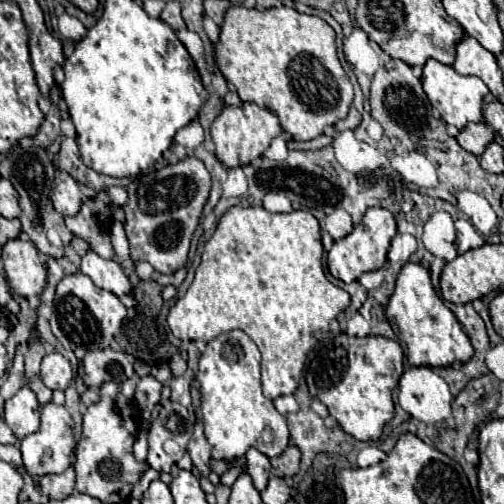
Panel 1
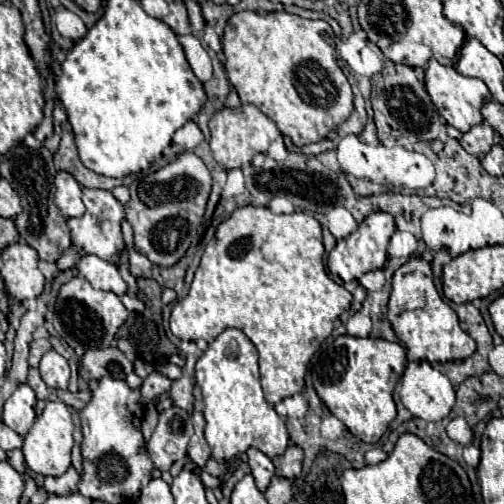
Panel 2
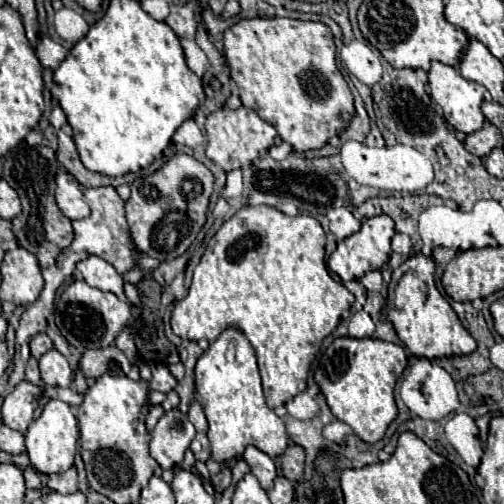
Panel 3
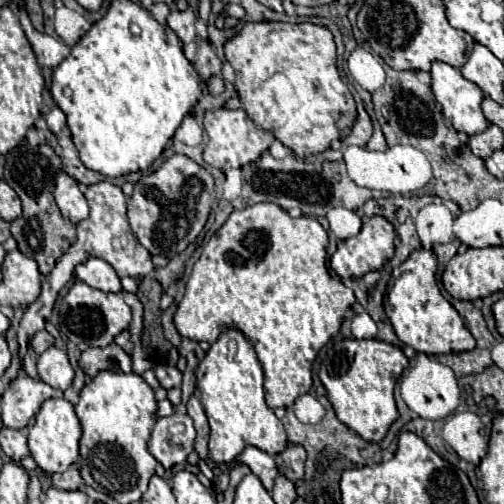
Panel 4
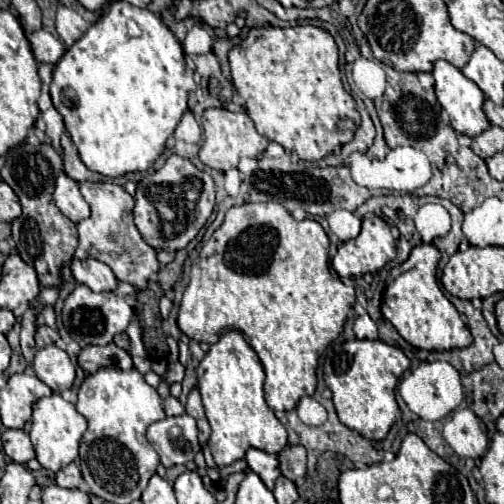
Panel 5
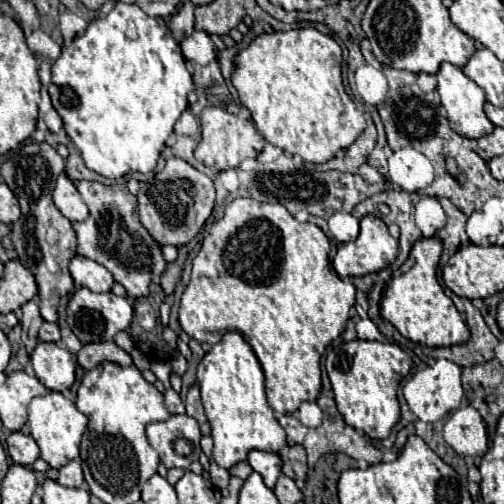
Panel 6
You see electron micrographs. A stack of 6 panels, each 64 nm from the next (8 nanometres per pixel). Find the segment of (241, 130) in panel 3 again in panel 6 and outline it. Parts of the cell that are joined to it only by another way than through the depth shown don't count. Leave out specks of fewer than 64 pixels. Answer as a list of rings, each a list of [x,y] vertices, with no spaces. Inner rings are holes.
[[[216,106],[202,110],[200,128],[202,128],[202,138],[200,138],[198,146],[194,148],[194,156],[198,162],[202,162],[214,170],[236,168],[236,166],[240,166],[240,162],[244,158],[256,158],[260,154],[260,150],[264,148],[264,138],[256,132],[252,122],[248,122],[240,116],[234,116],[222,108],[216,108]]]

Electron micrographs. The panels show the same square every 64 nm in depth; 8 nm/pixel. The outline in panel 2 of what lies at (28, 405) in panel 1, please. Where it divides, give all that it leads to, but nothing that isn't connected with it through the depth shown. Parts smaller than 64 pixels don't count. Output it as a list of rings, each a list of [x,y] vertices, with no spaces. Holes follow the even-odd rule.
[[[20,384],[12,392],[12,396],[4,402],[2,422],[10,426],[14,432],[18,432],[20,436],[24,436],[36,420],[34,406],[36,406],[34,390],[28,384]]]

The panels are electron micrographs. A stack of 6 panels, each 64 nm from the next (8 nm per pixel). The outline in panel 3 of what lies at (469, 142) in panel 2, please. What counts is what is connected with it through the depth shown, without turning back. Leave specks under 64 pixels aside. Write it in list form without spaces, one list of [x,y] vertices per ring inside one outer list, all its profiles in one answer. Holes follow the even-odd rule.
[[[486,122],[486,124],[482,126],[482,130],[472,132],[472,134],[466,136],[464,146],[466,146],[466,150],[472,152],[474,156],[486,158],[486,156],[500,144],[500,138],[502,138],[500,130],[498,130],[494,124]]]

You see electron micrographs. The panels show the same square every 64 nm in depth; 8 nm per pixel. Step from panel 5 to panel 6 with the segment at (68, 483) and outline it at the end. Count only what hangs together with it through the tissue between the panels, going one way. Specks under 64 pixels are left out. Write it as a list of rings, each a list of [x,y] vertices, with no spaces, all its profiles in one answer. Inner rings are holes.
[[[72,460],[68,462],[66,466],[62,466],[58,470],[58,482],[62,486],[72,486],[72,488],[80,488],[82,482],[84,482],[84,476],[82,476],[82,466],[80,466],[80,460]]]

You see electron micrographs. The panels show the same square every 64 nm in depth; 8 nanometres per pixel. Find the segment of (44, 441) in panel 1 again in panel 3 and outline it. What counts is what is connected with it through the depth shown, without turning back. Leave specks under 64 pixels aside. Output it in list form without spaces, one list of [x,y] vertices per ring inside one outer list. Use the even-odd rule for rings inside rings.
[[[48,400],[42,408],[38,420],[34,420],[26,432],[26,452],[30,456],[32,466],[44,474],[60,474],[66,472],[74,464],[74,456],[78,450],[78,422],[72,412],[72,406],[60,400]]]

